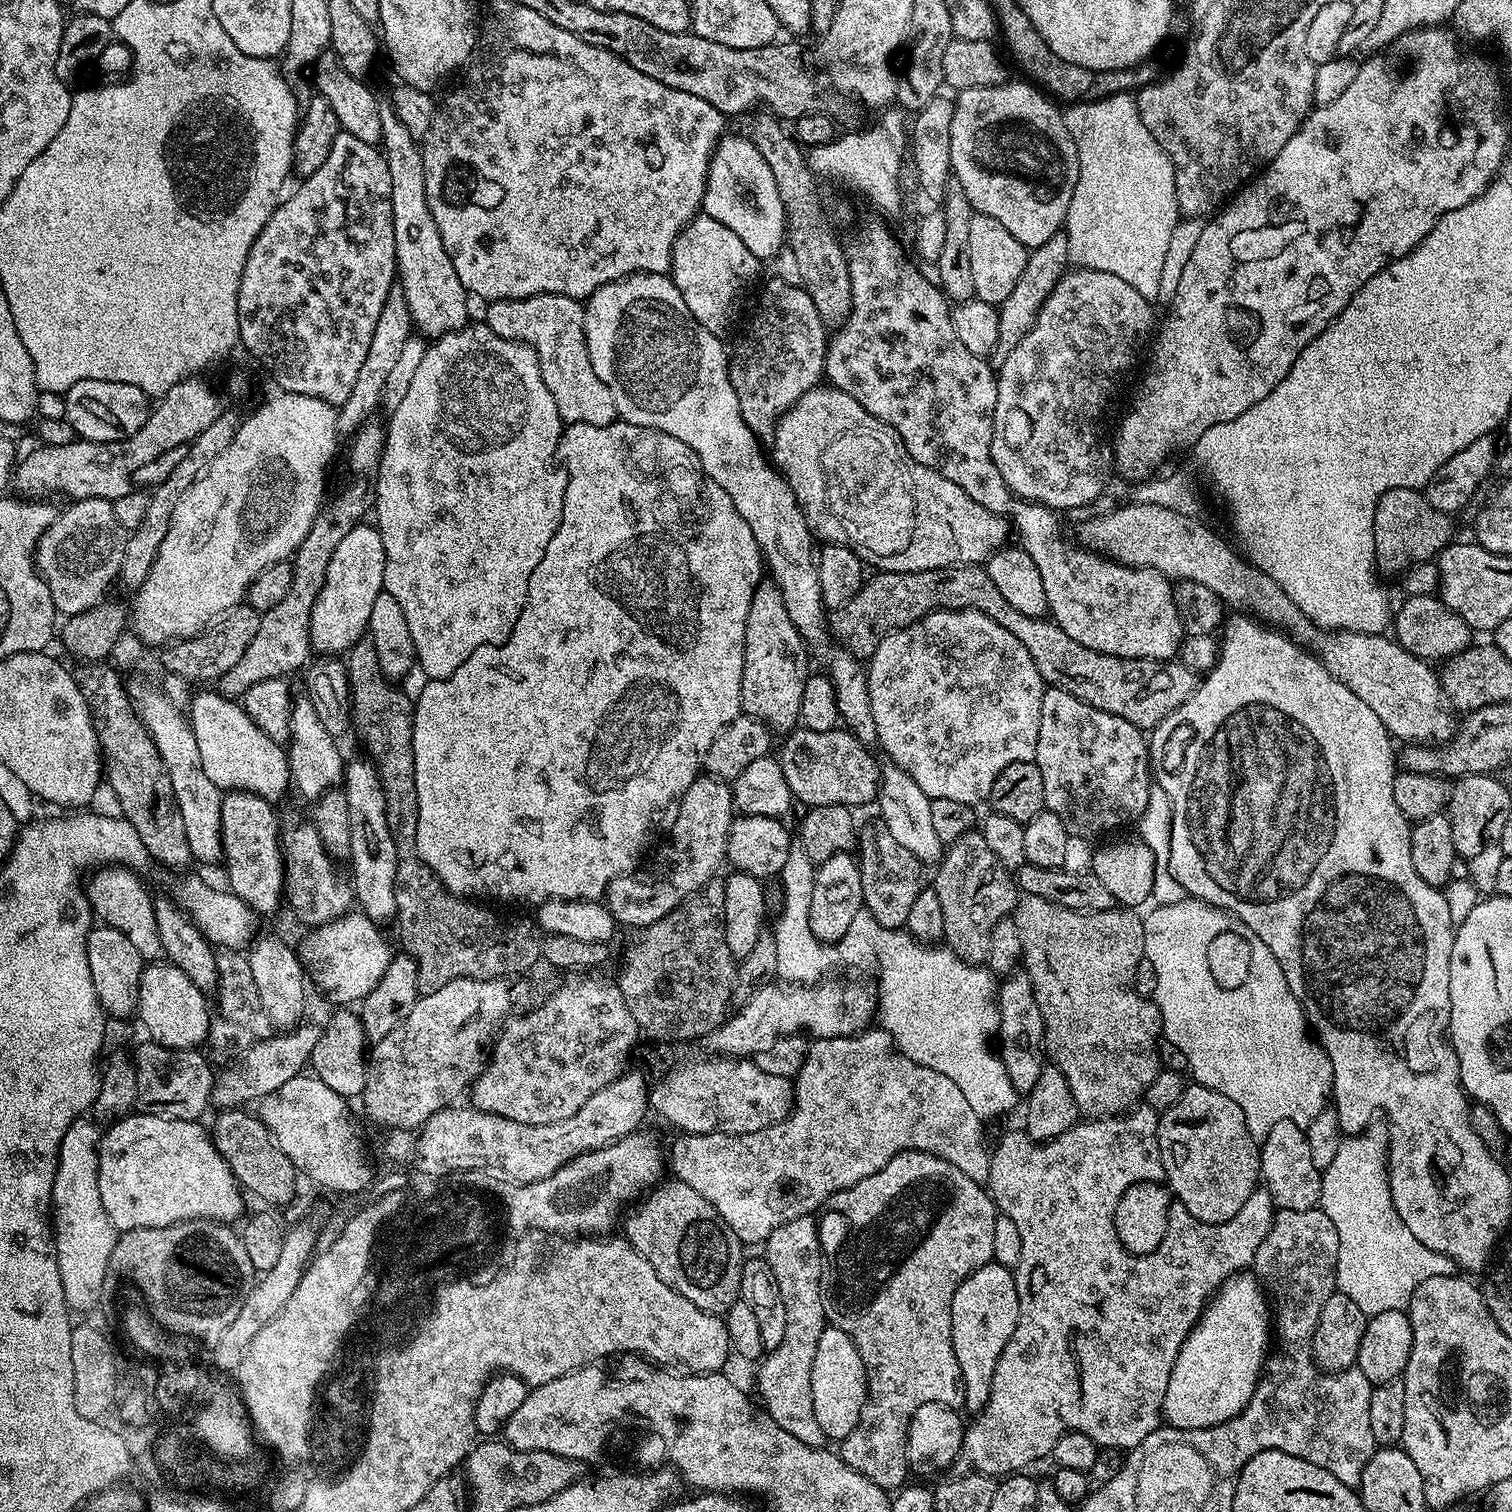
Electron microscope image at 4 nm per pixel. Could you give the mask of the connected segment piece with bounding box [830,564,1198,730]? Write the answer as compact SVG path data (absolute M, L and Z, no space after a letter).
M955 564L949 568L921 572L877 571L872 575L865 579L858 594L854 594L846 606L835 609L830 616L831 635L836 635L840 639L837 641L861 662L871 658L891 632L910 626L928 612L975 608L977 612L986 614L986 618L994 618L998 626L1006 626L1006 630L1010 630L1010 634L1026 646L1045 685L1066 690L1074 694L1074 698L1098 710L1106 710L1106 714L1114 714L1135 728L1155 728L1162 718L1182 706L1182 702L1186 702L1196 689L1197 673L1185 664L1102 654L1082 646L1082 642L1074 642L1074 638L1059 628L1055 620L1014 610L994 582L990 582L990 574L981 565Z

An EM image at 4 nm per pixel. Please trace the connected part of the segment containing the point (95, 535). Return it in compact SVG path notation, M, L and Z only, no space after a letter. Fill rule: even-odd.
M86 498L73 500L69 508L59 513L56 521L42 534L36 543L34 567L38 575L48 583L50 594L54 598L54 606L61 617L77 616L101 603L104 591L112 584L112 579L121 575L120 567L124 557L124 541L126 529L114 516L112 501L102 498Z

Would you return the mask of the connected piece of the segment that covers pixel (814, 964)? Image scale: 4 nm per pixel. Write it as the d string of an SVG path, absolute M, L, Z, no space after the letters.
M798 846L792 847L790 854L786 858L786 866L782 866L778 877L780 888L784 891L784 905L780 908L780 917L776 920L776 929L774 935L776 937L776 945L778 946L778 970L777 977L781 981L797 986L807 986L815 984L827 977L835 968L857 968L860 972L872 972L876 967L880 969L876 972L876 984L878 989L878 1020L885 1032L888 1032L894 1038L896 1047L900 1052L906 1054L906 1058L910 1058L918 1066L926 1066L930 1070L938 1070L938 1074L946 1074L946 1078L950 1078L950 1082L954 1082L962 1090L962 1094L966 1097L966 1102L970 1102L970 1106L974 1110L974 1114L978 1114L980 1119L988 1122L991 1116L1000 1116L1003 1112L1008 1112L1015 1106L1018 1100L1018 1094L1014 1090L1014 1086L1010 1082L1010 1074L1006 1074L1006 1066L1001 1062L999 1055L994 1051L988 1043L993 1043L994 1037L997 1035L1000 1026L1000 1011L996 1005L996 993L998 991L997 981L994 979L992 972L987 967L979 964L967 964L962 958L958 958L958 954L954 954L952 949L947 946L933 946L928 942L921 942L915 936L906 930L899 928L883 928L879 922L870 915L867 910L861 911L859 916L854 918L852 928L846 930L846 934L841 940L835 944L825 944L818 938L814 938L814 934L810 930L810 890L812 889L812 877L814 875L814 865L810 858L806 858L806 854Z

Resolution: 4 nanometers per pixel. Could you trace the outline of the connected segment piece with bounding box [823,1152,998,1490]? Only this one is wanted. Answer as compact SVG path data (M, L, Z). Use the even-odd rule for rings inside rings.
M925 1152L898 1153L894 1158L890 1158L890 1162L886 1162L886 1166L882 1166L882 1170L854 1182L854 1186L850 1186L846 1190L835 1192L830 1204L844 1215L849 1232L848 1245L845 1246L844 1253L841 1254L840 1261L836 1264L836 1277L832 1280L832 1288L823 1289L824 1318L831 1327L850 1334L854 1346L858 1346L858 1354L862 1354L862 1362L868 1375L868 1397L862 1406L858 1426L854 1426L854 1430L846 1439L839 1441L838 1451L846 1462L846 1466L850 1466L854 1470L858 1470L858 1474L870 1478L870 1482L874 1482L874 1486L885 1490L899 1490L905 1487L910 1480L906 1442L908 1441L908 1423L912 1420L914 1410L918 1410L918 1406L926 1406L926 1402L938 1402L939 1404L950 1402L951 1407L957 1410L964 1408L964 1379L962 1370L958 1366L958 1358L954 1358L954 1342L952 1341L952 1299L954 1290L958 1290L958 1286L962 1286L962 1282L966 1278L970 1278L970 1274L974 1274L974 1270L993 1263L994 1222L998 1209L984 1184L974 1182L974 1178L962 1174L962 1170L958 1170L958 1166L950 1166L950 1162Z

